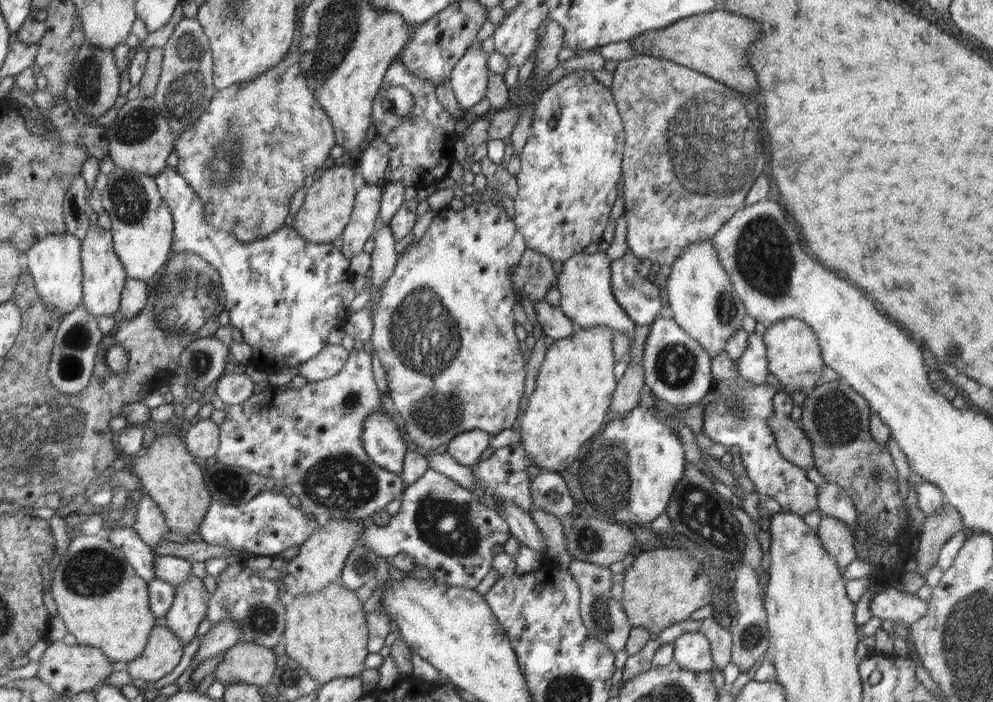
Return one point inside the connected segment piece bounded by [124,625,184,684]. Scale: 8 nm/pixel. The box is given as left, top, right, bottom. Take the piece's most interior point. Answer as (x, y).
(163, 652)

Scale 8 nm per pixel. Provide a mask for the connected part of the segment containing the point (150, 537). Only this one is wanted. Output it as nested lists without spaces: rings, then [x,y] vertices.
[[[140,495],[140,500],[136,505],[138,509],[136,522],[133,525],[136,534],[151,548],[164,542],[166,534],[171,530],[160,507],[150,495]]]

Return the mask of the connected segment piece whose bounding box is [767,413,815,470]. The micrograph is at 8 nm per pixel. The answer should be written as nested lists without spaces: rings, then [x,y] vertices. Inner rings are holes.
[[[776,413],[769,416],[767,423],[776,439],[778,452],[786,461],[804,470],[815,467],[812,443],[798,423]]]

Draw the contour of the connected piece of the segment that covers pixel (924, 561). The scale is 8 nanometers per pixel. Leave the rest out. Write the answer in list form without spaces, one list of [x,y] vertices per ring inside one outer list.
[[[946,505],[926,516],[920,530],[920,545],[916,554],[918,573],[924,577],[927,570],[937,564],[944,543],[955,532],[963,530],[962,515],[952,505]]]

